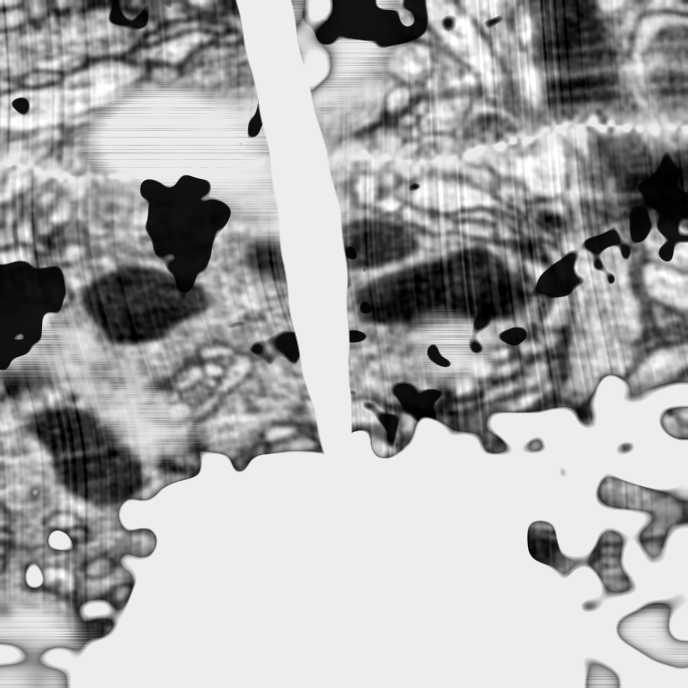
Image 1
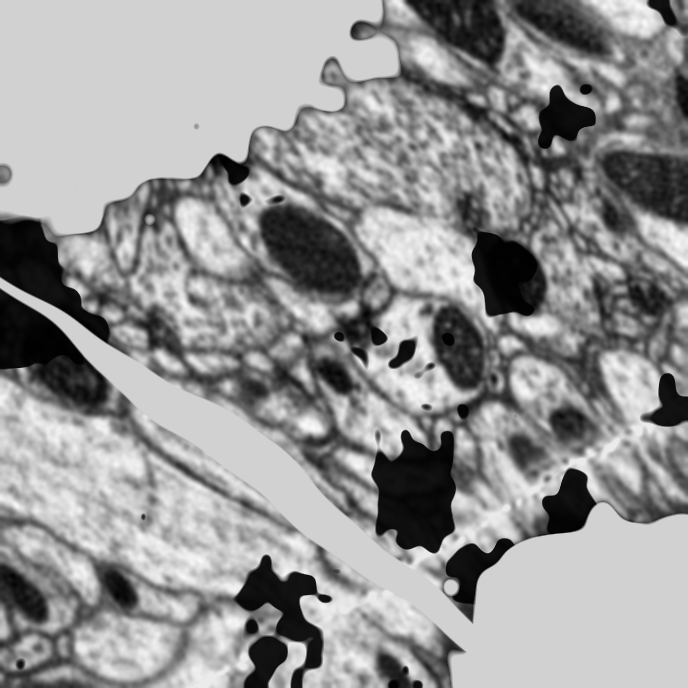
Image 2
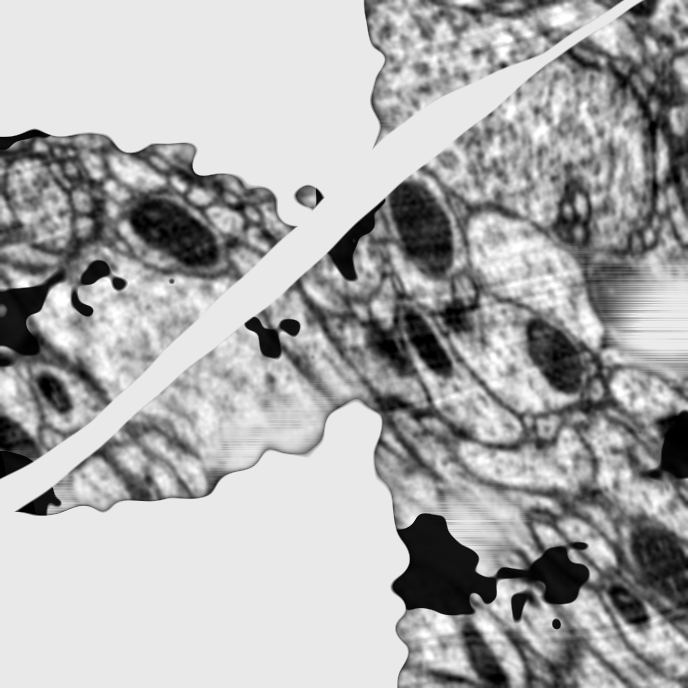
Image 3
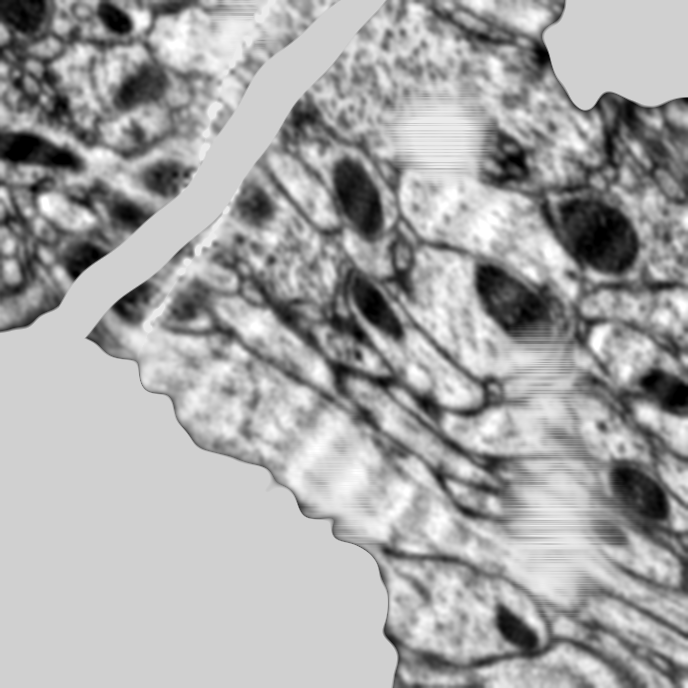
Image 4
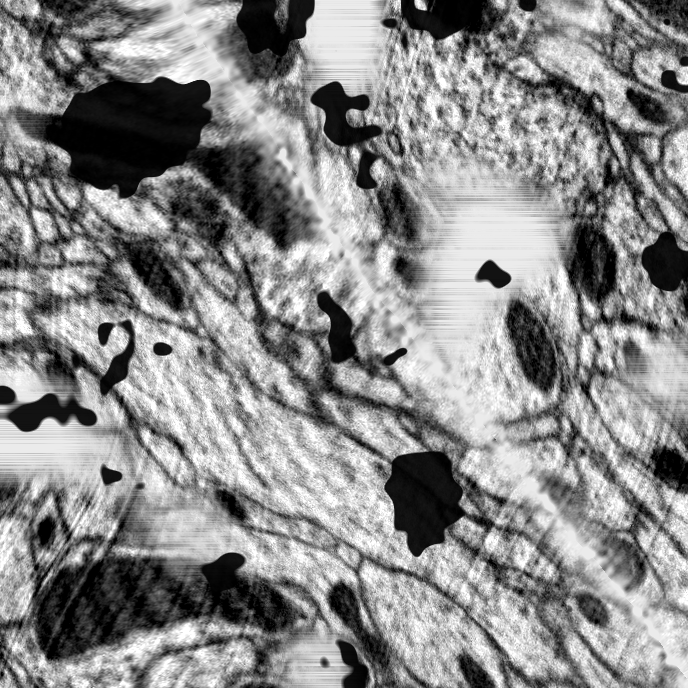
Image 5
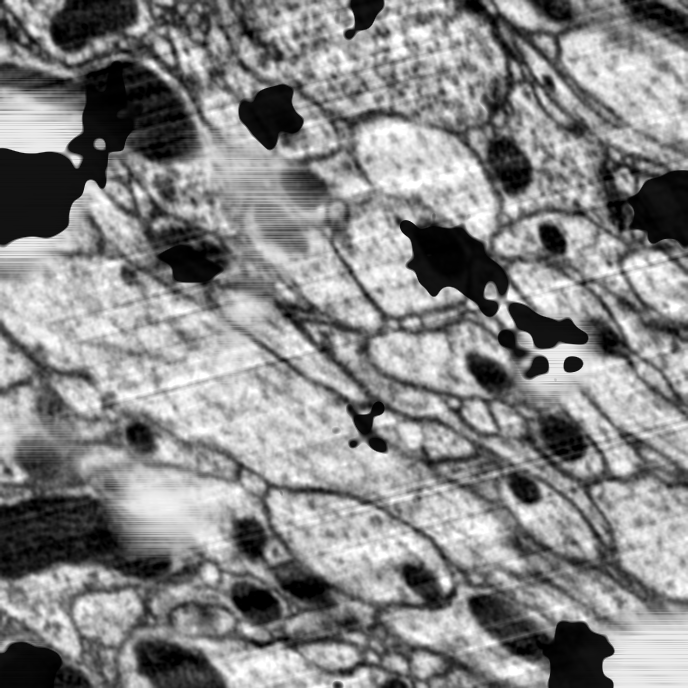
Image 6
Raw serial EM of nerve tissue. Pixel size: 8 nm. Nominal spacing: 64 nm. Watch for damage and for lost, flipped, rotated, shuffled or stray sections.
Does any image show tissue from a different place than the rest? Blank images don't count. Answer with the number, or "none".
1

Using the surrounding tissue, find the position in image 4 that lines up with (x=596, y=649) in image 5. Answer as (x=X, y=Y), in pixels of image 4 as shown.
(x=631, y=571)

